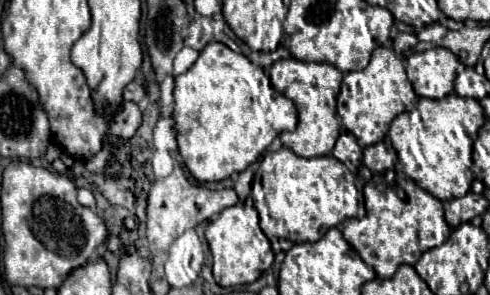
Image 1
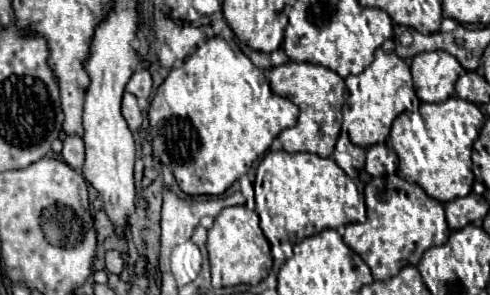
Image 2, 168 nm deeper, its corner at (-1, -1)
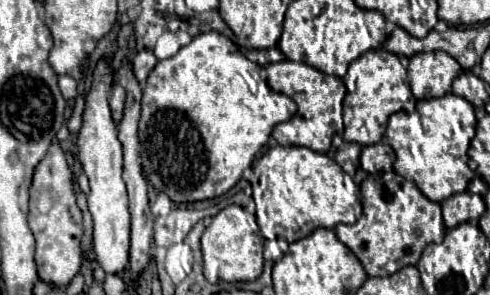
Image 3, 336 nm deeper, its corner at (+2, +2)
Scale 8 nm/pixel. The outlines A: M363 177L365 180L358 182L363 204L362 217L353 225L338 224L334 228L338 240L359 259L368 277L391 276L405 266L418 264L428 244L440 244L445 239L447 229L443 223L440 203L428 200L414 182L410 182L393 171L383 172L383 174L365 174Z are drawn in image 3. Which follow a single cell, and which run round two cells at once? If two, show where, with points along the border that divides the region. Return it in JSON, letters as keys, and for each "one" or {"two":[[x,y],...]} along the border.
{"A":"one"}

